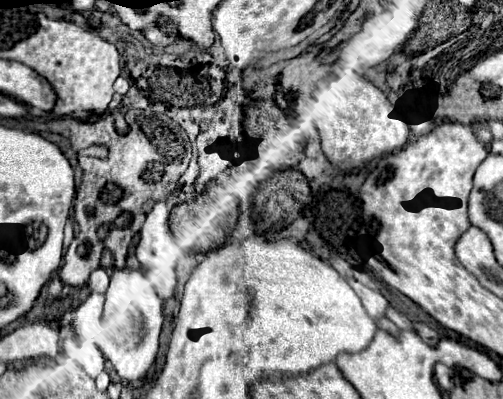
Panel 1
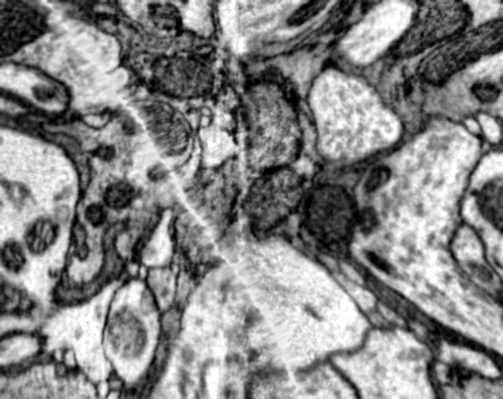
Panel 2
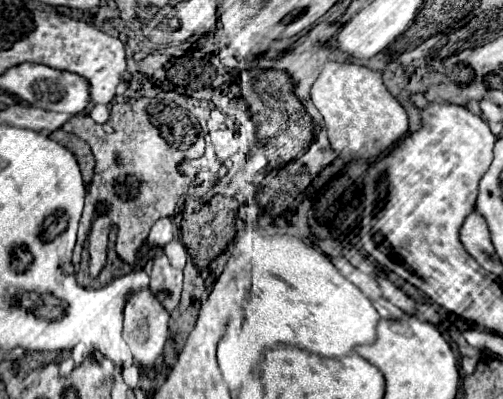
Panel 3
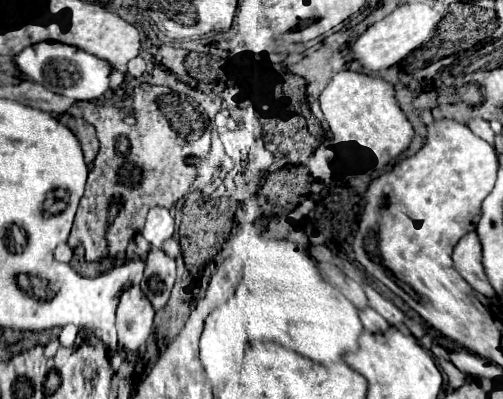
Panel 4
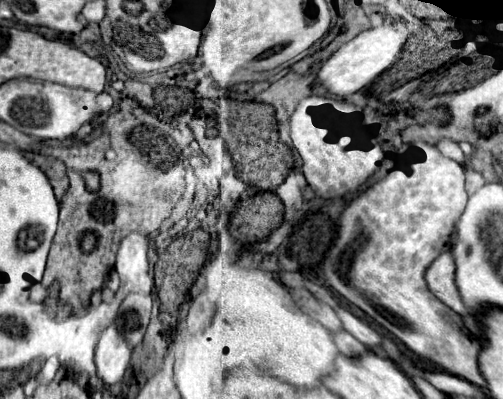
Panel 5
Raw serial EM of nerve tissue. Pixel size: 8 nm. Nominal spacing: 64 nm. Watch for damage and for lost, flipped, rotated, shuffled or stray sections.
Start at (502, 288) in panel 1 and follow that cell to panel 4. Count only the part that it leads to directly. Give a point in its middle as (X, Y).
(468, 257)

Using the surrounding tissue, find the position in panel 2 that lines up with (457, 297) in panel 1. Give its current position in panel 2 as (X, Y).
(451, 295)

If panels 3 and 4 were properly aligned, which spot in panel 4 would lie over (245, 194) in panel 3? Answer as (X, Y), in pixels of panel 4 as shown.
(245, 193)

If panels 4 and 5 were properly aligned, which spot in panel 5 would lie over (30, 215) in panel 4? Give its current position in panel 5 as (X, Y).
(3, 255)

